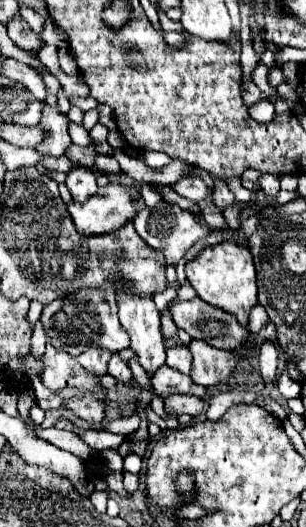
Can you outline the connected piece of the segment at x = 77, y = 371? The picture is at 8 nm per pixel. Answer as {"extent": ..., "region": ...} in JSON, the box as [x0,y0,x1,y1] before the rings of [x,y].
{"extent":[41,343,101,393],"region":[[[47,343],[47,351],[45,351],[45,371],[41,375],[43,385],[47,389],[51,389],[53,393],[59,393],[65,387],[77,387],[77,389],[91,389],[97,391],[101,387],[99,379],[85,371],[75,357],[71,357],[65,351],[55,349],[51,343]]]}

